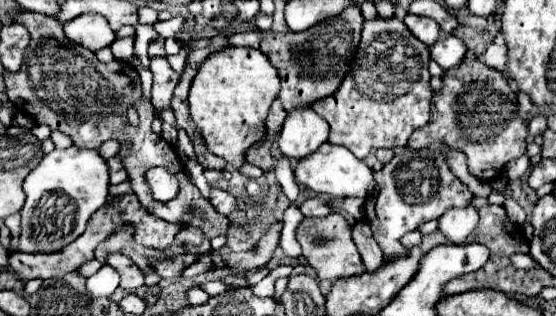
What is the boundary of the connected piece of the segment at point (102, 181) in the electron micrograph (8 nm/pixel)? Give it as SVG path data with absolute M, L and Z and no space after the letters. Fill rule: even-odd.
M69 146L65 150L53 150L49 154L43 156L43 160L29 172L27 180L25 180L25 206L21 210L21 244L19 250L21 252L43 252L43 254L51 254L51 252L59 252L61 248L65 248L67 244L71 244L73 240L77 240L87 226L87 220L105 204L107 196L109 196L109 170L107 170L107 162L99 156L97 150L83 150L83 148L75 148Z

